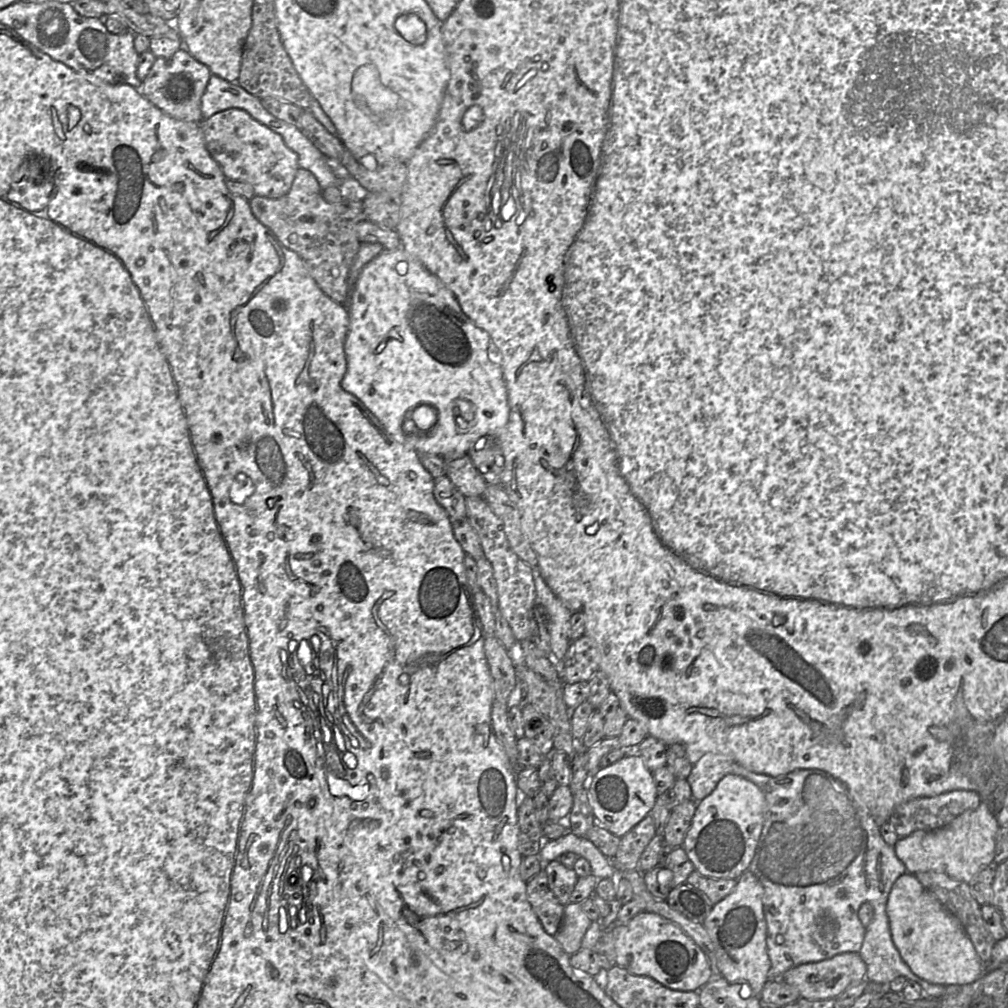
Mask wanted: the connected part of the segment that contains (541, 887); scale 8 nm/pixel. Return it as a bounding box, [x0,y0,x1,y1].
[526,869,565,937]

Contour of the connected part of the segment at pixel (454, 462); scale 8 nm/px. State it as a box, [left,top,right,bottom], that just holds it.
[444,455,487,497]

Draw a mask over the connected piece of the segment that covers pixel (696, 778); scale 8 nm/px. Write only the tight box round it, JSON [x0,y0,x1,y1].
[687,754,751,801]

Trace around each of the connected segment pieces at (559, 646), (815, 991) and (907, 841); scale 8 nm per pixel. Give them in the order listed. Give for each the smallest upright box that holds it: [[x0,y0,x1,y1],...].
[[532,566,573,660],[781,952,867,1000],[894,802,998,883]]

